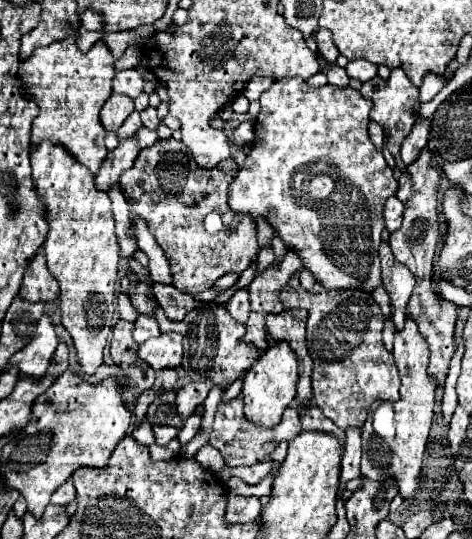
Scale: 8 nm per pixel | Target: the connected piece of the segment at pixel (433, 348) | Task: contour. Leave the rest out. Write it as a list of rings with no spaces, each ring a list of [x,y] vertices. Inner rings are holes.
[[[420,284],[416,286],[416,290],[412,292],[412,298],[408,302],[406,308],[408,316],[414,316],[418,330],[422,332],[422,336],[428,342],[430,348],[430,374],[434,374],[438,384],[444,384],[446,374],[448,374],[448,366],[450,366],[450,358],[454,354],[454,322],[456,322],[456,306],[450,304],[448,300],[438,300],[430,288],[430,284]]]

